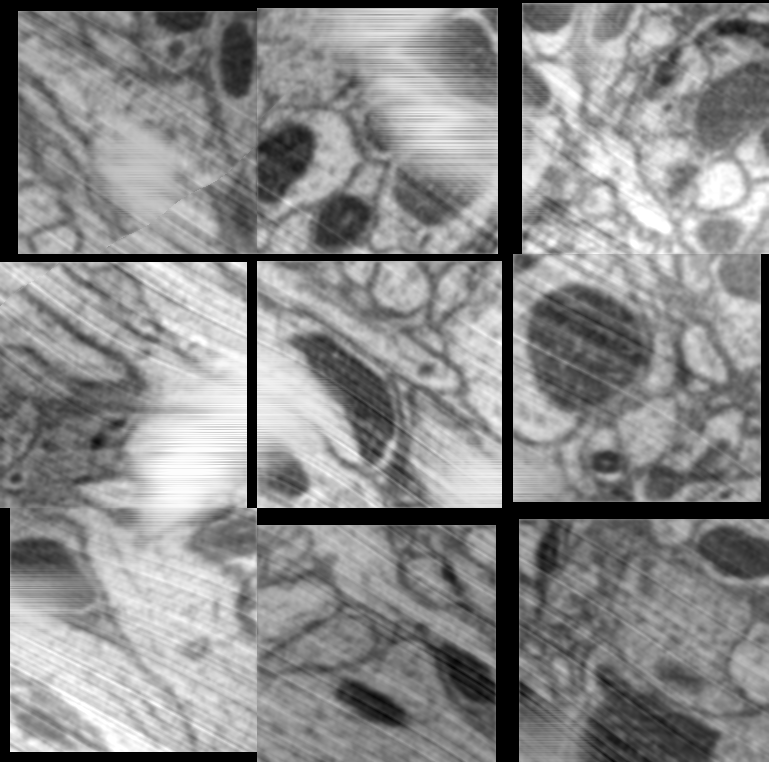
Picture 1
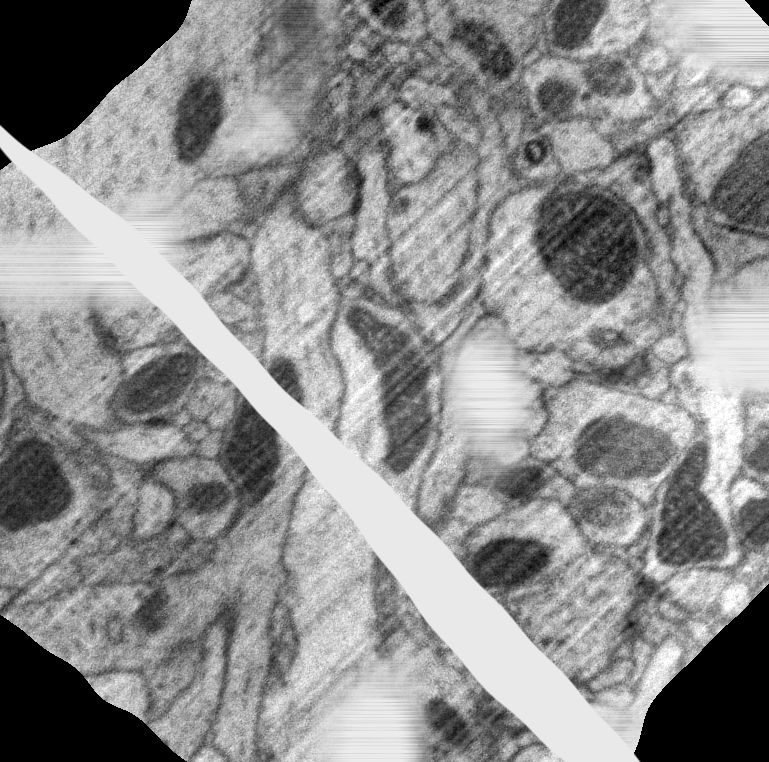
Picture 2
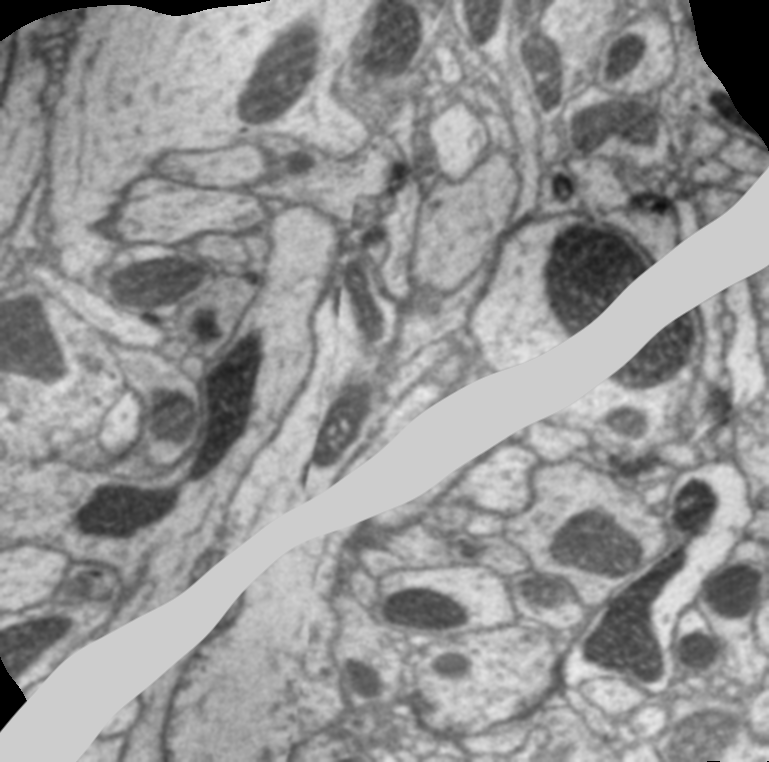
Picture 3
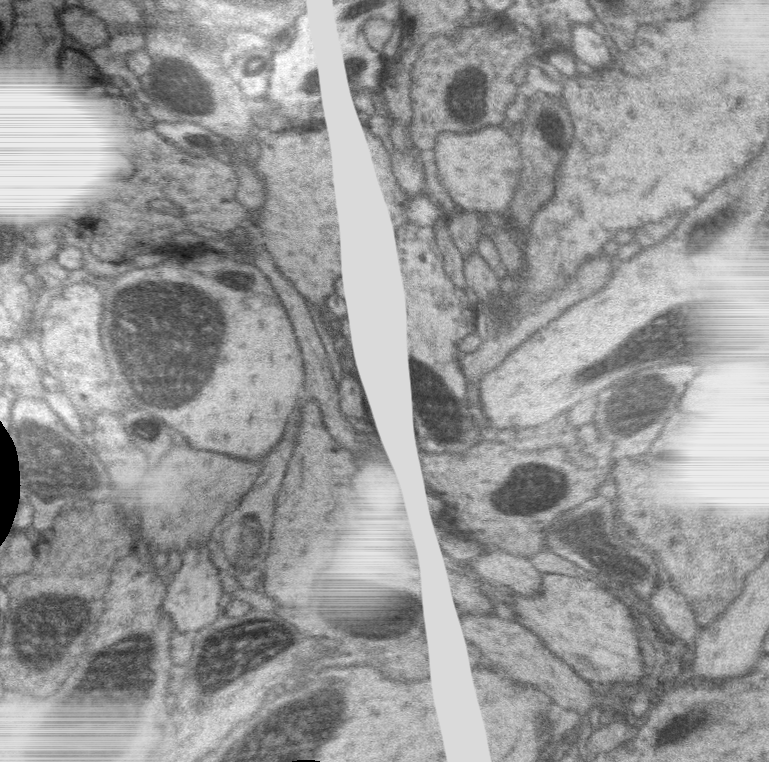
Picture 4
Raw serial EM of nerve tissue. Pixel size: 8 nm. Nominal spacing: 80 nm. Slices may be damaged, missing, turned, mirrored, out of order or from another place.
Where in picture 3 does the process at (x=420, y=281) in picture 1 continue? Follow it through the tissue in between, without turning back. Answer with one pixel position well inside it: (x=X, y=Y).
(x=498, y=483)

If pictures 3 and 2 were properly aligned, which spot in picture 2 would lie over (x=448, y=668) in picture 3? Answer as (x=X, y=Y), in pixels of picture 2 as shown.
(x=547, y=619)

